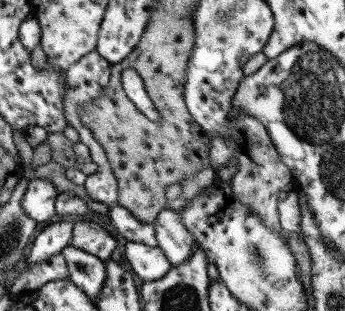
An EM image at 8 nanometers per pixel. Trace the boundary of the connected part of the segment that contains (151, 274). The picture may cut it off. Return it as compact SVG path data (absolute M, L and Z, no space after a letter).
M128 242L125 254L135 274L145 282L163 278L171 269L172 262L165 256L161 247Z

